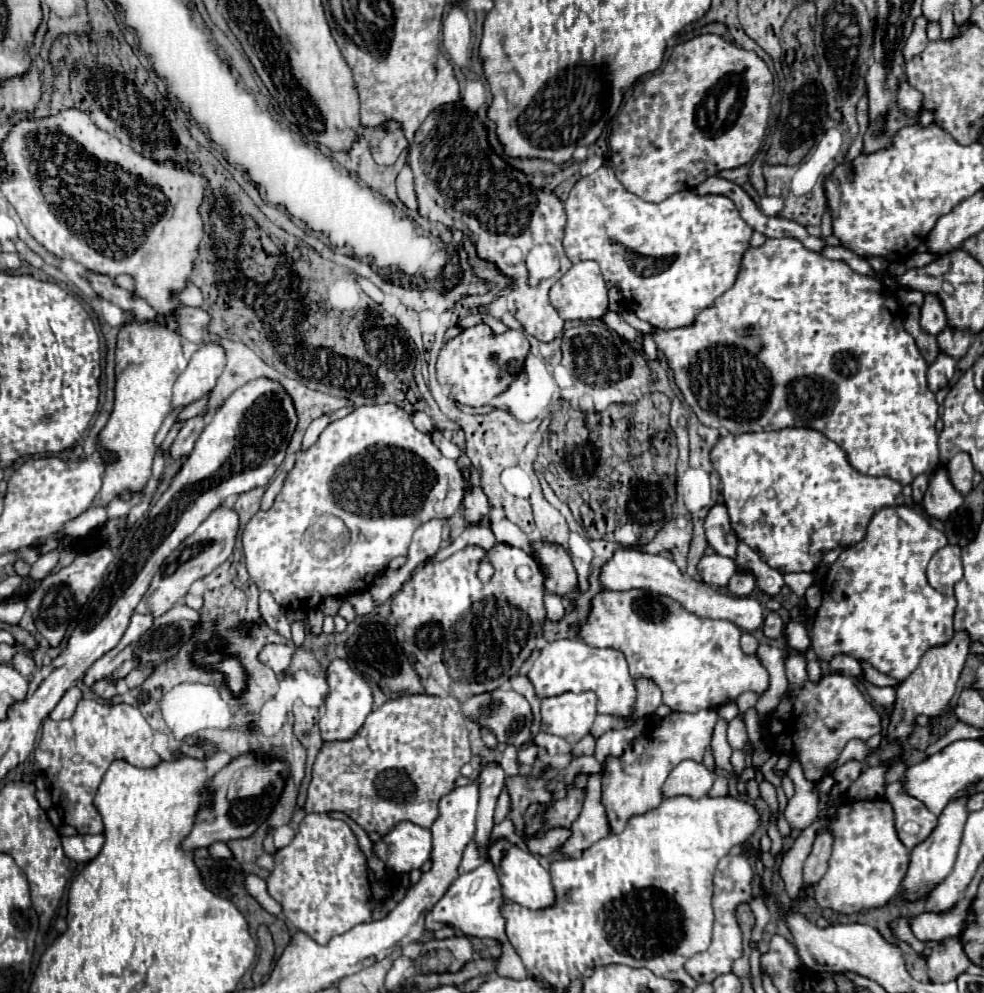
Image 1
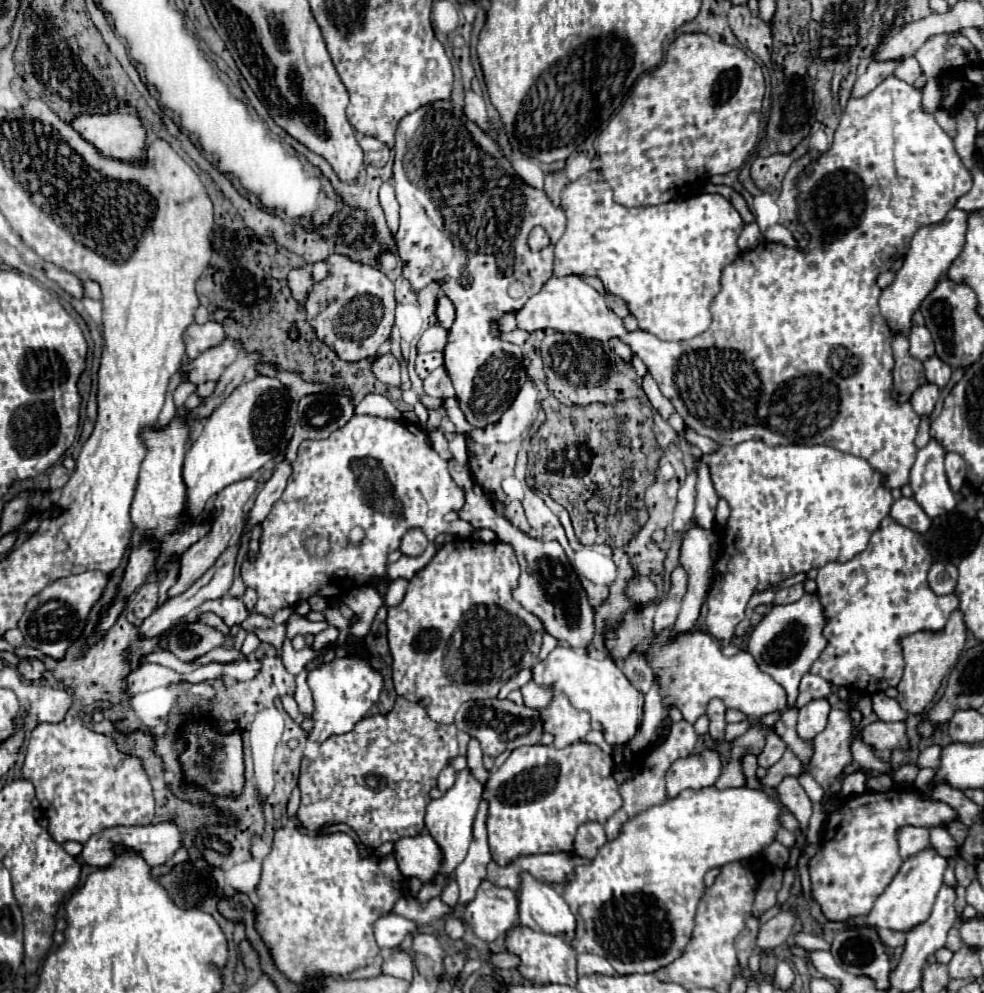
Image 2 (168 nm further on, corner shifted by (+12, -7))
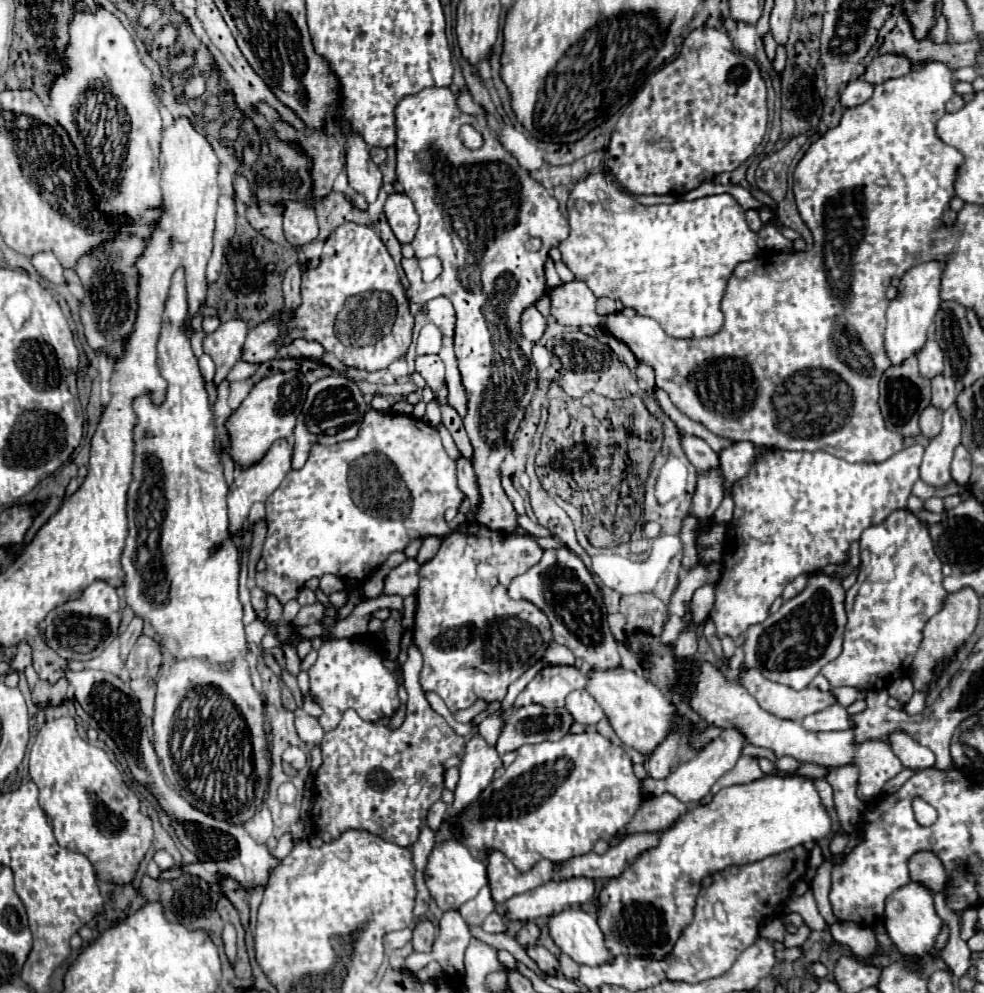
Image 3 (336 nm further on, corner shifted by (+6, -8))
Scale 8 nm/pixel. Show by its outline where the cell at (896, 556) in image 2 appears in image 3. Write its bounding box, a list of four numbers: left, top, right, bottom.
[821,511,949,691]

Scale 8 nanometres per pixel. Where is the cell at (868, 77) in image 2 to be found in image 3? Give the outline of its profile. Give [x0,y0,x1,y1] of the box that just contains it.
[841,77,875,107]

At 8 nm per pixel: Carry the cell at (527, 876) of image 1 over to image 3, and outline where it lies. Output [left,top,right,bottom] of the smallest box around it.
[547,907,613,965]

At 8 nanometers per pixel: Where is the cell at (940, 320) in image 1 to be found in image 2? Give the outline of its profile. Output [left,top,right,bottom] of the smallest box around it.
[909,326,935,362]

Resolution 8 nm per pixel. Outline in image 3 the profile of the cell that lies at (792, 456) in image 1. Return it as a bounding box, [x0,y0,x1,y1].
[711,443,923,639]

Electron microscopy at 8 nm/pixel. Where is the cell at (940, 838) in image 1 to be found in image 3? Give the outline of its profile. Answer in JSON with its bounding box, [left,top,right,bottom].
[883,881,941,957]

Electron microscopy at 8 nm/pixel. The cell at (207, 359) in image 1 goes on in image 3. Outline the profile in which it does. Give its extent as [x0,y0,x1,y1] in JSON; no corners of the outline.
[241,223,413,371]

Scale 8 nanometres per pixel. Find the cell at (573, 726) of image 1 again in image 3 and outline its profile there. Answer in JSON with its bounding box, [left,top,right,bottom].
[565,689,603,725]

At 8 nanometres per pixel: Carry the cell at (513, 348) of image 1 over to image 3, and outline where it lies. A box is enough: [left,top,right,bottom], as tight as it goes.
[395,89,569,533]

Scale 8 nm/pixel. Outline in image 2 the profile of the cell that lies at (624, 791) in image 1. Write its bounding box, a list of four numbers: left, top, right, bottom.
[605,720,697,840]

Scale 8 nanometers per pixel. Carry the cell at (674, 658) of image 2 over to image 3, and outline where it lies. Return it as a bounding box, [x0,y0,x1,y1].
[735,667,835,723]

